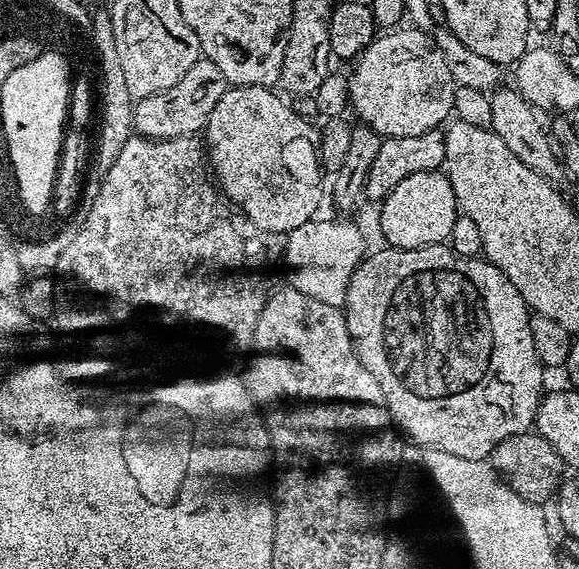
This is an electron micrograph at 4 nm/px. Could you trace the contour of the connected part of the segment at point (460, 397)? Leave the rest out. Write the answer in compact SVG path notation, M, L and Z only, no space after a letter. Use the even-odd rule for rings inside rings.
M444 244L428 245L418 249L381 247L378 253L372 253L370 252L362 260L351 275L343 312L347 331L351 335L353 346L363 367L367 367L367 371L375 375L379 387L383 387L383 399L387 403L389 418L392 419L394 426L406 438L409 436L414 446L438 449L447 455L459 455L459 459L472 461L488 459L491 451L495 451L495 447L499 447L503 439L511 439L511 435L530 432L534 428L537 409L541 405L543 390L546 388L544 385L547 373L538 362L535 355L535 342L531 340L531 323L529 322L531 310L525 304L523 295L515 291L515 283L511 283L511 279L507 279L507 275L503 275L503 271L499 271L499 267L495 267L490 261L481 257L460 257Z

